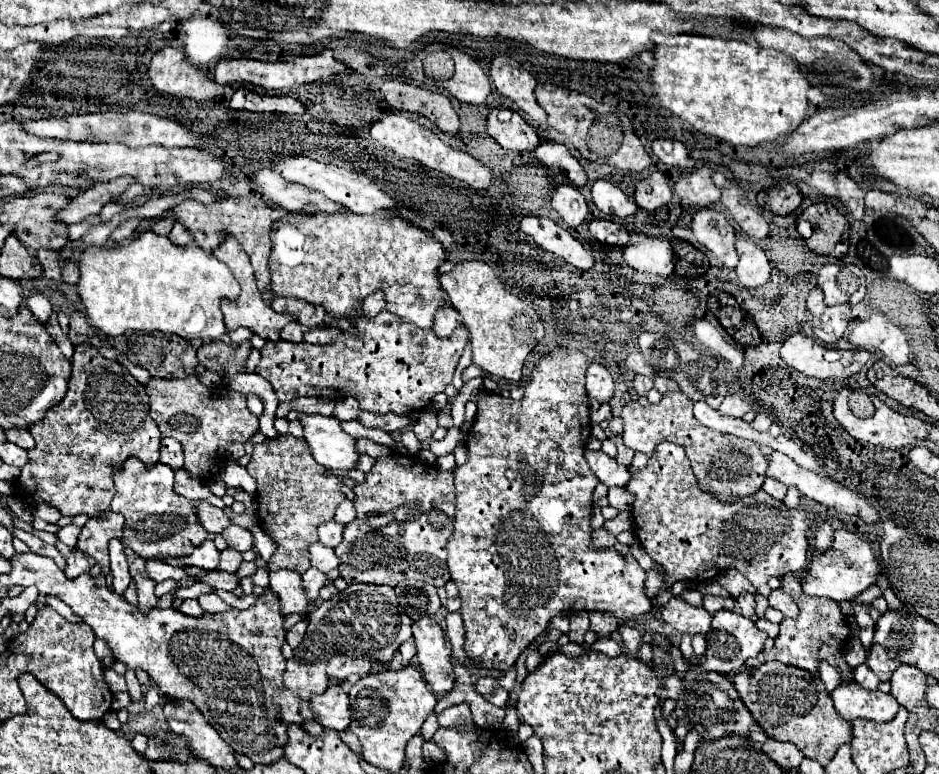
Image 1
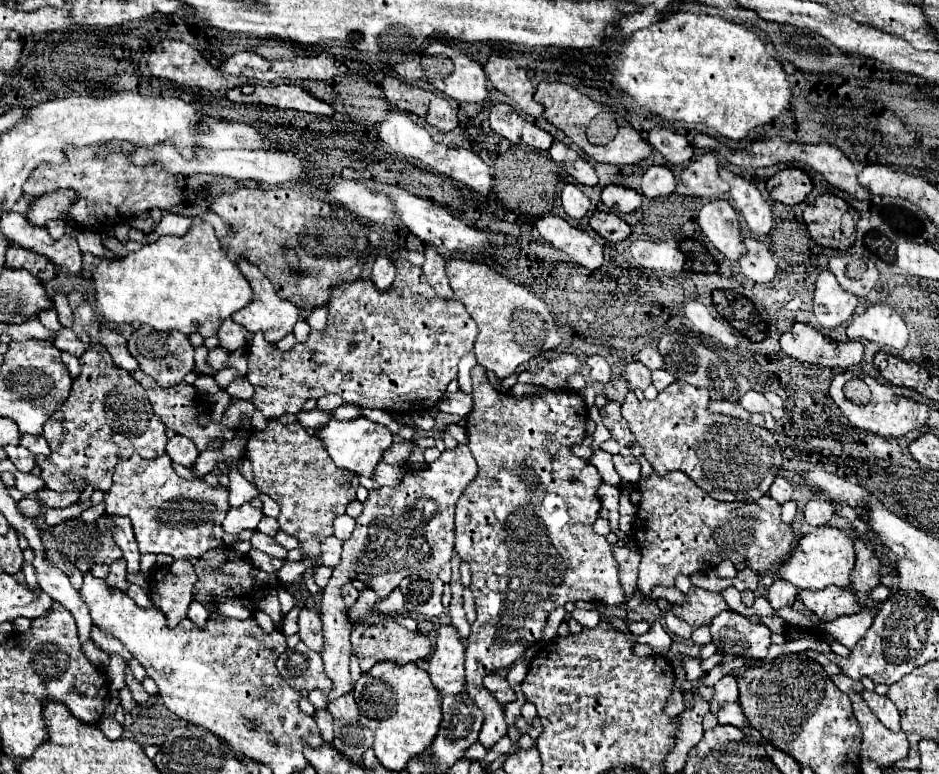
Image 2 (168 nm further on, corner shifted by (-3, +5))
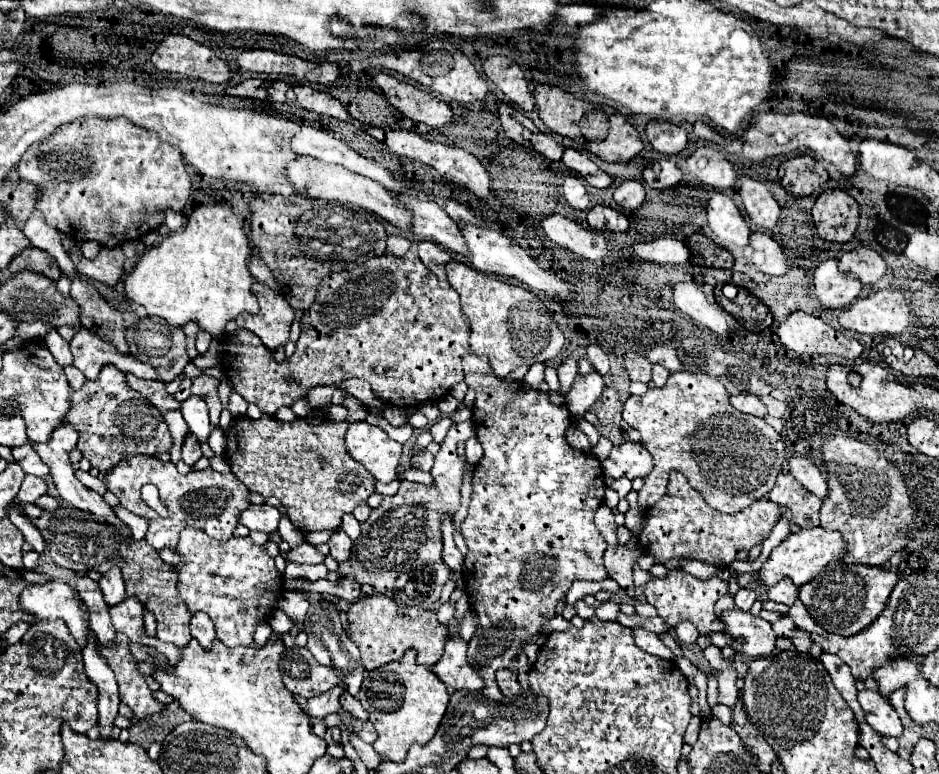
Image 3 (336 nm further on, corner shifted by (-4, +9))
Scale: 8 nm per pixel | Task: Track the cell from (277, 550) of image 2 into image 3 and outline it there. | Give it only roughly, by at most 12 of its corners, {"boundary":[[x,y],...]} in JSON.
{"boundary":[[307,542],[291,548],[289,562],[323,564],[325,554]]}

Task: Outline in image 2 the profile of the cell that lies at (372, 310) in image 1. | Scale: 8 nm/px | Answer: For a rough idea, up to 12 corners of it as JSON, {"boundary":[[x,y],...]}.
{"boundary":[[378,256],[372,266],[372,282],[386,292],[396,268],[390,256]]}

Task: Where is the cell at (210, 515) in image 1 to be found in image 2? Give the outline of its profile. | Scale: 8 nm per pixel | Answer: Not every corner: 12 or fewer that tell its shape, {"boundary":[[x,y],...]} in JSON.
{"boundary":[[250,504],[230,508],[222,522],[224,532],[256,530],[262,510]]}

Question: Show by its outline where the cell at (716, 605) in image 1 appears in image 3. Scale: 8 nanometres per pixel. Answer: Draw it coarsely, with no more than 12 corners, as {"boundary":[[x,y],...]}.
{"boundary":[[683,570],[651,578],[645,598],[671,626],[687,620],[699,634],[723,632],[715,602],[719,576]]}

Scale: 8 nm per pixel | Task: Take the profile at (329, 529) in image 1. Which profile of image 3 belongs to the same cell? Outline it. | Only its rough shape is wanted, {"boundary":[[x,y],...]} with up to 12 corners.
{"boundary":[[353,514],[343,516],[341,530],[351,538],[359,538],[361,526]]}

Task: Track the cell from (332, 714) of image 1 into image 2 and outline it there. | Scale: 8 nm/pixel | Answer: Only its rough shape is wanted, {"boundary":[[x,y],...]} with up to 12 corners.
{"boundary":[[352,694],[328,704],[334,718],[358,720],[358,706]]}

